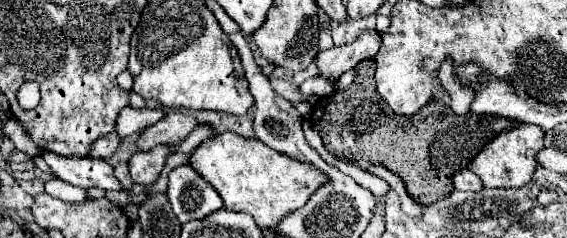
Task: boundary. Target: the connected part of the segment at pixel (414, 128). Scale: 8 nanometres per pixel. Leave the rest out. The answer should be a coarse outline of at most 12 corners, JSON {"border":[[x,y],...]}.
{"border":[[374,59],[318,99],[330,153],[384,165],[420,205],[454,189],[486,143],[516,125],[436,99],[396,115]]}

